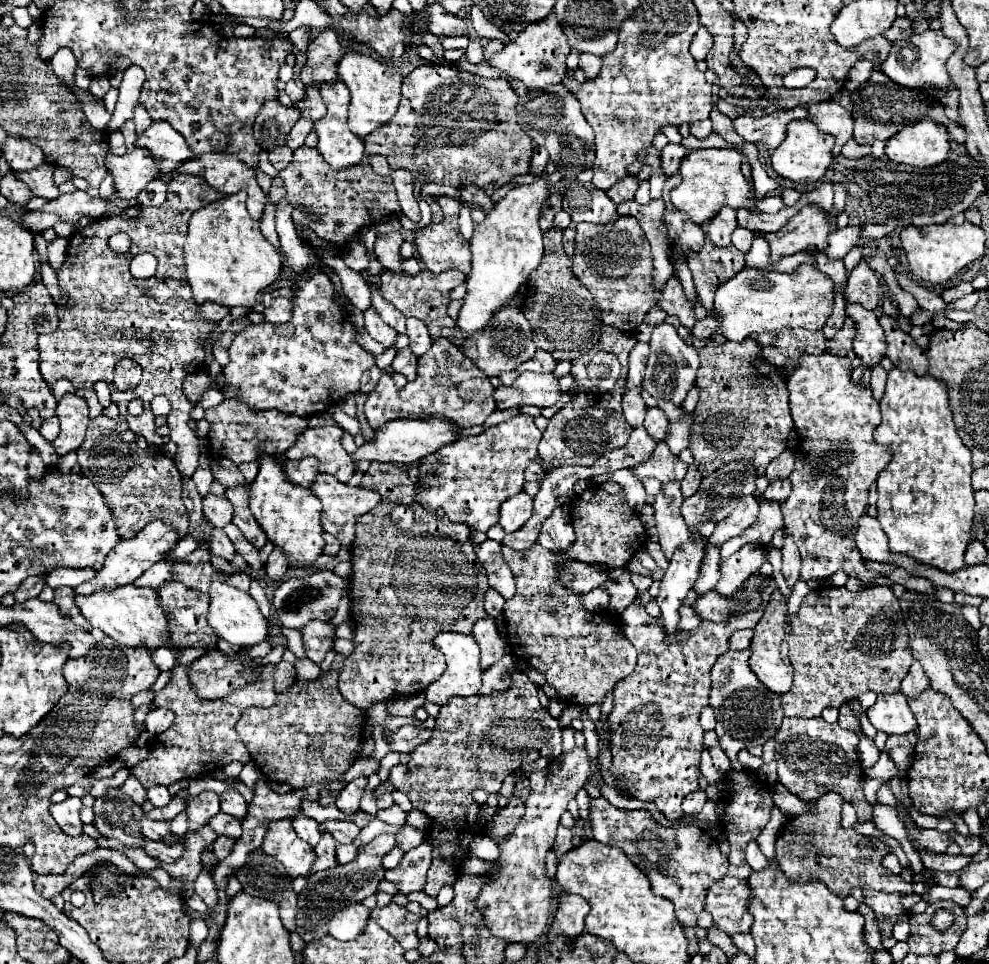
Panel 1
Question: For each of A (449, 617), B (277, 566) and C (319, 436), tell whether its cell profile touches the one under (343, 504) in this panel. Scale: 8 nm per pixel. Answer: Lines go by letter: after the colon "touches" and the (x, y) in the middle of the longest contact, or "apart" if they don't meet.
A: touches (376, 491)
B: apart
C: touches (335, 476)

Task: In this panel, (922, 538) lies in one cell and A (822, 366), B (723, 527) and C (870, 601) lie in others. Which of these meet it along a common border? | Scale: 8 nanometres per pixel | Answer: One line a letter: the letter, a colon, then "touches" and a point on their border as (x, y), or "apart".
A: touches (879, 443)
B: apart
C: apart

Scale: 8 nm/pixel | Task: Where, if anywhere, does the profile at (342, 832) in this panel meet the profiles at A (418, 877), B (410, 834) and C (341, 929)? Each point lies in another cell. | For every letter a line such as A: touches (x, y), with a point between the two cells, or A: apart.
A: apart
B: apart
C: apart

